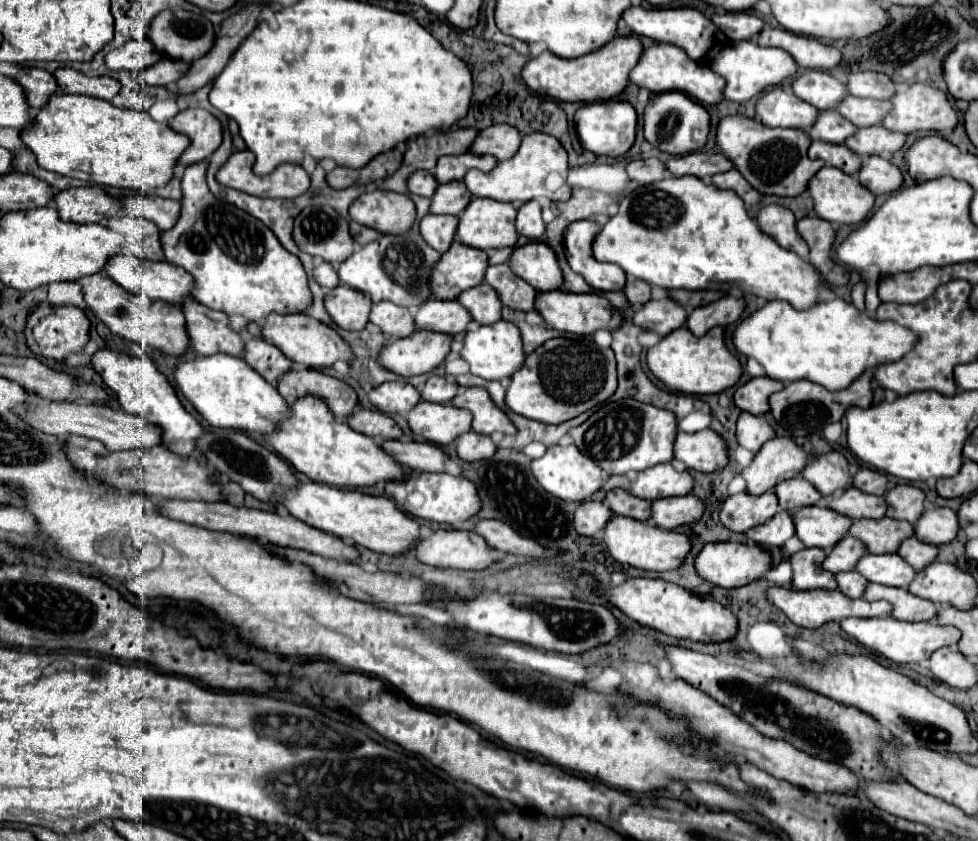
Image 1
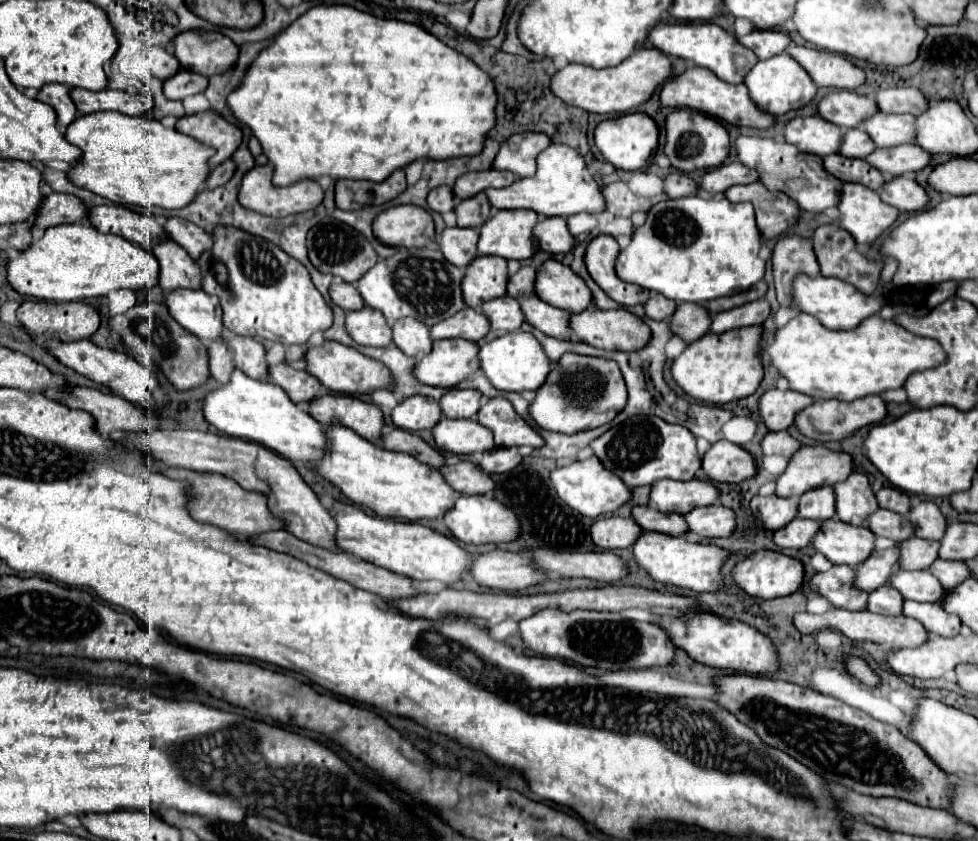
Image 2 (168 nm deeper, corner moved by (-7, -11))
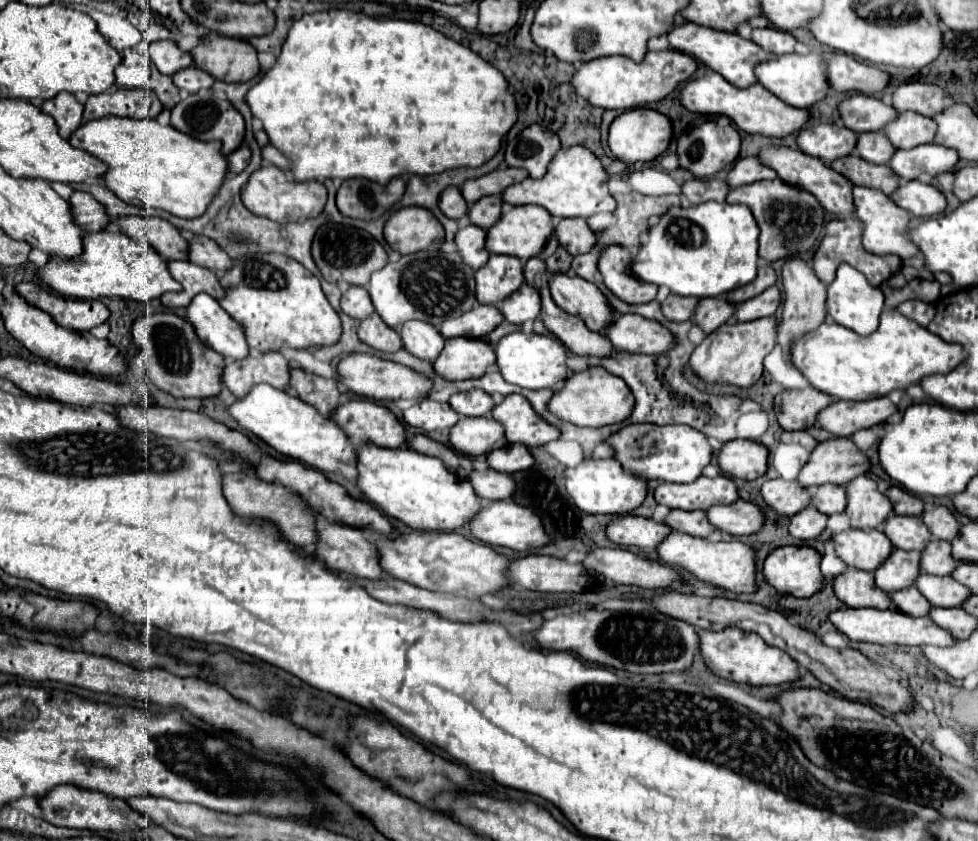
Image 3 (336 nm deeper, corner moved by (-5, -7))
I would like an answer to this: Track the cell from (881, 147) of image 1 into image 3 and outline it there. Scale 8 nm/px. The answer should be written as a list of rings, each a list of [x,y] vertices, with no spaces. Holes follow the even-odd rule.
[[[922,144],[910,150],[896,150],[888,166],[904,180],[914,180],[918,174],[926,172],[938,176],[946,170],[952,170],[958,162],[958,154],[952,148],[938,144]]]

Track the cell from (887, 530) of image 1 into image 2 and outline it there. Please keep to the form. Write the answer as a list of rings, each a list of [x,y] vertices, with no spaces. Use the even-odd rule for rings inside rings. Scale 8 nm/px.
[[[912,536],[904,544],[900,544],[900,550],[902,550],[900,566],[904,570],[926,570],[934,564],[934,560],[938,560],[938,548],[940,548],[940,542]]]

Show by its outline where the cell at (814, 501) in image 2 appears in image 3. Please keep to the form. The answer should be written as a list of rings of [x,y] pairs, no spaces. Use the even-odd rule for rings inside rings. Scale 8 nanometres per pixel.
[[[822,484],[812,490],[812,502],[818,512],[830,516],[836,512],[844,512],[846,508],[846,488],[836,484]]]

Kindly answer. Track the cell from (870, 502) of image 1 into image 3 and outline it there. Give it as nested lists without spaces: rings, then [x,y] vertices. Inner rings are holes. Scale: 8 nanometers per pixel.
[[[890,514],[882,524],[882,532],[888,536],[894,548],[902,550],[922,550],[926,542],[932,538],[932,534],[918,516]]]

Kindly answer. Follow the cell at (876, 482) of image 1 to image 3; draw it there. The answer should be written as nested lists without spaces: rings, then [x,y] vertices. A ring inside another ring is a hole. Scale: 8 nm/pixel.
[[[890,486],[884,496],[892,502],[894,506],[894,514],[908,514],[908,516],[920,516],[924,510],[924,504],[918,496],[906,492],[900,486]]]

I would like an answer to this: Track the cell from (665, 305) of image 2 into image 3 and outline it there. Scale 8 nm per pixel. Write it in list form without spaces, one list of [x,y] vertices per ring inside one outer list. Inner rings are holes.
[[[670,294],[660,304],[660,308],[662,308],[662,314],[666,316],[666,320],[682,322],[682,320],[690,320],[696,304],[698,304],[696,298],[684,298],[684,296],[678,296],[678,294]]]

